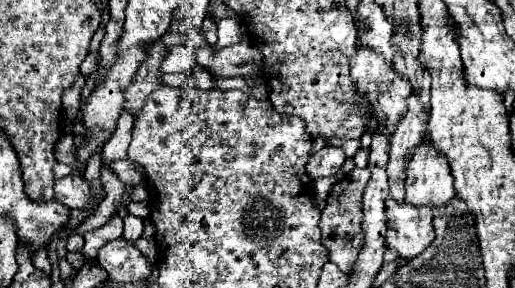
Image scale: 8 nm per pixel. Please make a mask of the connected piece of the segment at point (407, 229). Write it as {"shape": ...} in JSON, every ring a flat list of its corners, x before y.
{"shape":[[386,200,386,248,398,252,400,258,412,260,422,254,436,238,430,210,416,210,414,206]]}

